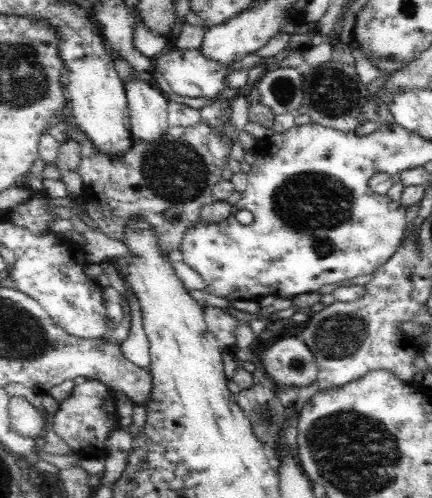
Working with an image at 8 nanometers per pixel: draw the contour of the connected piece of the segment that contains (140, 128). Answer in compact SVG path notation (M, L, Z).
M129 79L124 84L130 114L132 138L151 141L169 129L168 100L149 83L141 79Z

